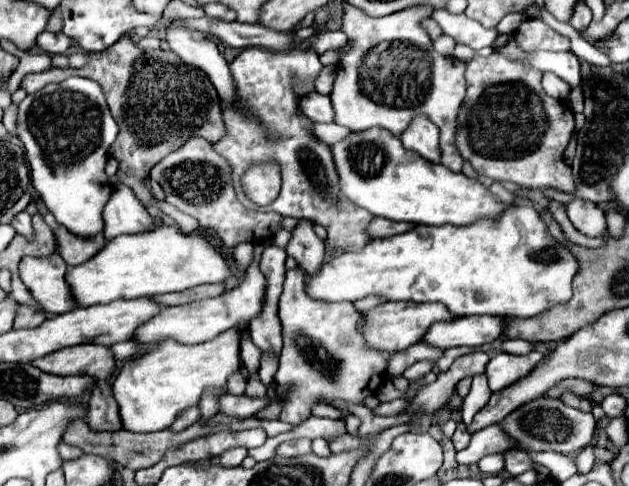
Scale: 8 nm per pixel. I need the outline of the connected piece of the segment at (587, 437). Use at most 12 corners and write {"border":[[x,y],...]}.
{"border":[[539,397],[501,427],[529,451],[569,455],[591,443],[595,419]]}

